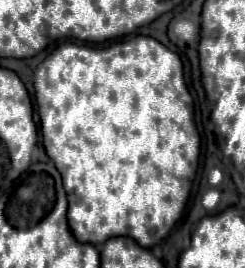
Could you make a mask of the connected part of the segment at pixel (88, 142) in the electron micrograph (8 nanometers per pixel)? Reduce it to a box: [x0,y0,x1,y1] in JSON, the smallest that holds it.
[35,35,199,249]

